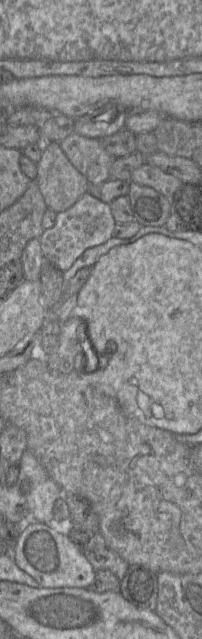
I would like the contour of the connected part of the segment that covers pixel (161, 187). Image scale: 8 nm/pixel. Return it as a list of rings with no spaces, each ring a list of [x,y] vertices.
[[[146,163],[133,171],[131,181],[155,189],[170,201],[173,201],[175,193],[184,185],[177,177]]]

